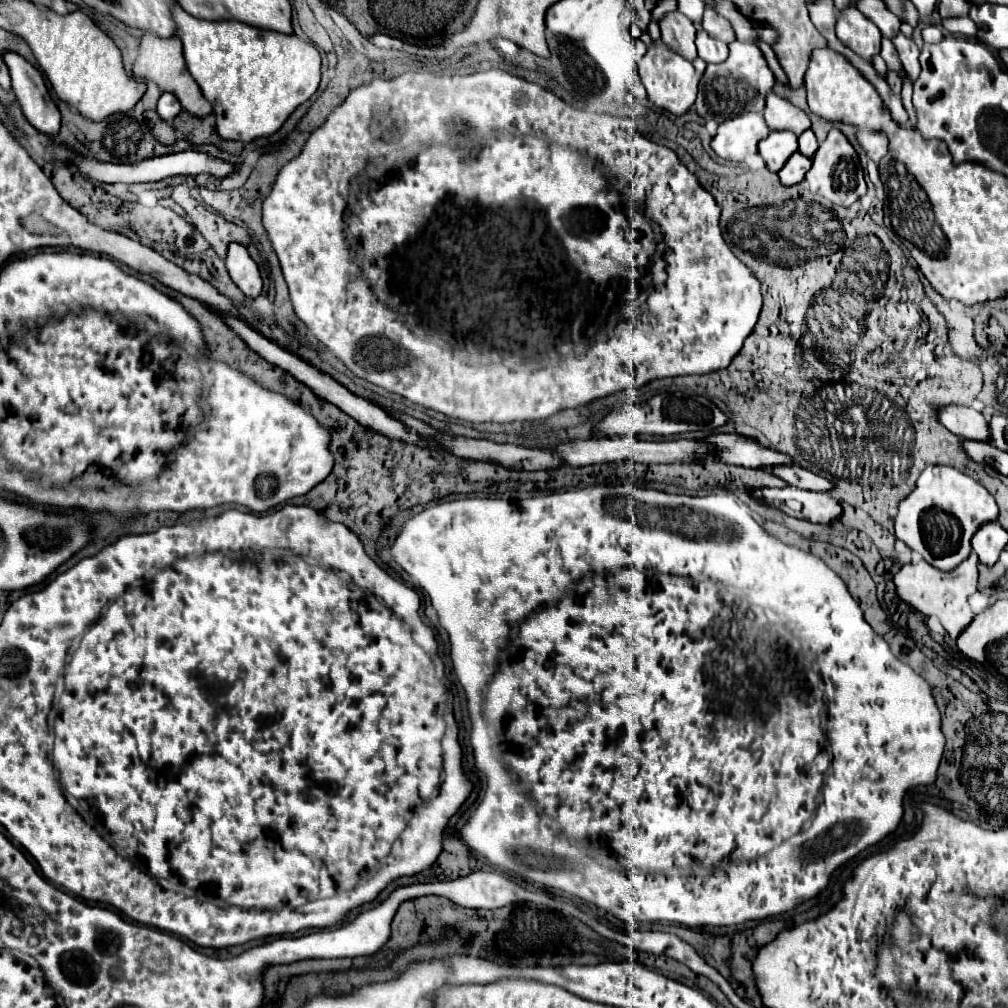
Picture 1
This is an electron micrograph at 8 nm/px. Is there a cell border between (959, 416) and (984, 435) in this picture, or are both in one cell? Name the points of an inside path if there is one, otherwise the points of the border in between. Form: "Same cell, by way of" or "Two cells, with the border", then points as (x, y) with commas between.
Same cell, by way of (972, 423)

